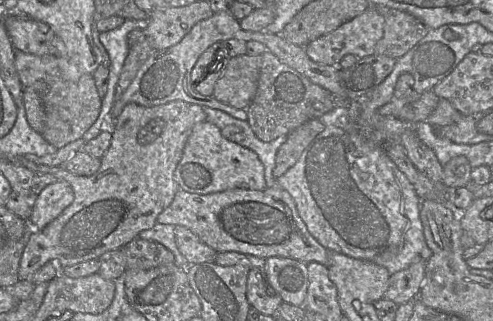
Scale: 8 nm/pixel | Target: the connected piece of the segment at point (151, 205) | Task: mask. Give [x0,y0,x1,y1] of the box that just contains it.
[19,100,206,280]

